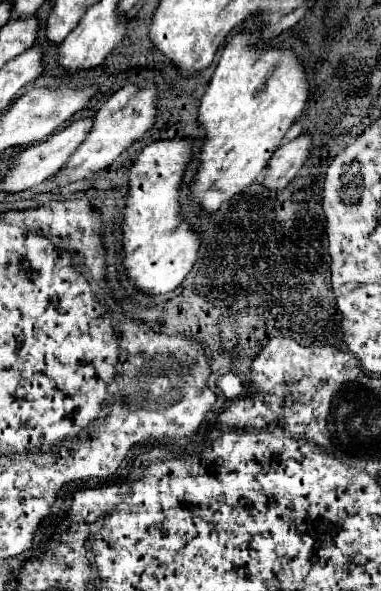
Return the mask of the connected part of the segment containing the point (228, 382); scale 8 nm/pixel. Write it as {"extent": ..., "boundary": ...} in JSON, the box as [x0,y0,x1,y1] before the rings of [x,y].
{"extent":[215,372,247,400],"boundary":[[[233,372],[223,374],[223,376],[215,382],[215,386],[221,390],[221,394],[223,394],[227,400],[235,400],[235,398],[247,394],[247,388],[241,384],[241,380],[239,380]]]}

